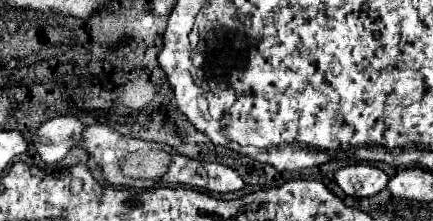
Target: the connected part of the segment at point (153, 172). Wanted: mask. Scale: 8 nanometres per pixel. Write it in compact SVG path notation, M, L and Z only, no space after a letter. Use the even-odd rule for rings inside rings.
M104 125L86 127L78 141L78 147L82 147L88 153L88 157L96 161L96 165L102 169L106 183L116 185L116 187L124 185L124 187L148 189L150 183L160 183L160 185L168 183L168 185L198 187L198 189L206 189L212 193L228 193L228 191L238 191L244 185L240 175L226 165L194 161L194 159L174 153L168 145L124 137Z

